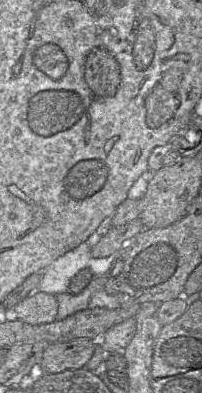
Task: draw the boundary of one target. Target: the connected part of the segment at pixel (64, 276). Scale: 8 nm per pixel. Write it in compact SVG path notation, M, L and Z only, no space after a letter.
M96 230L85 242L52 262L42 271L41 281L33 293L64 294L69 291L71 279L83 269L89 269L93 278L104 277L111 266L112 256L92 256L92 248L103 235L102 230Z

